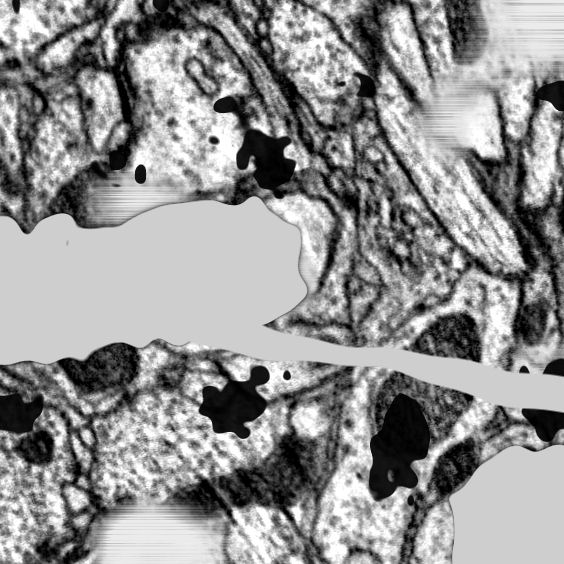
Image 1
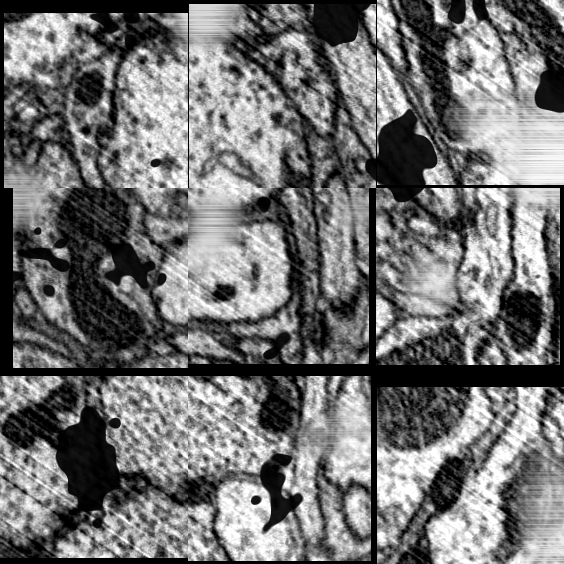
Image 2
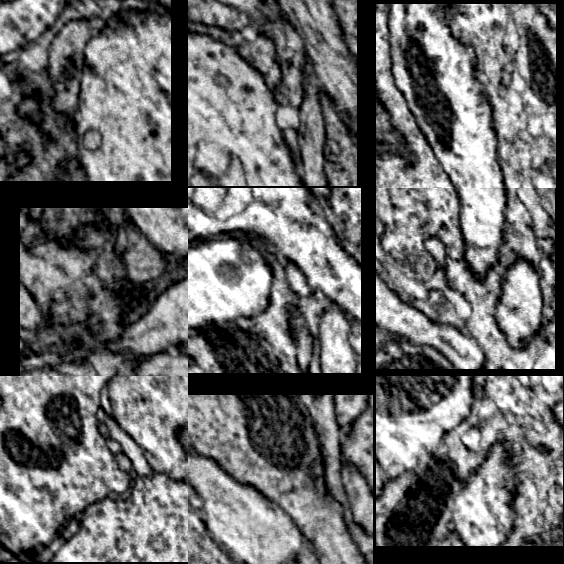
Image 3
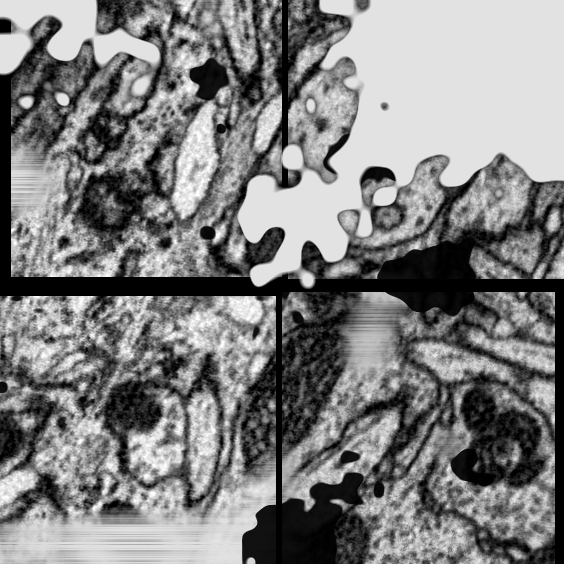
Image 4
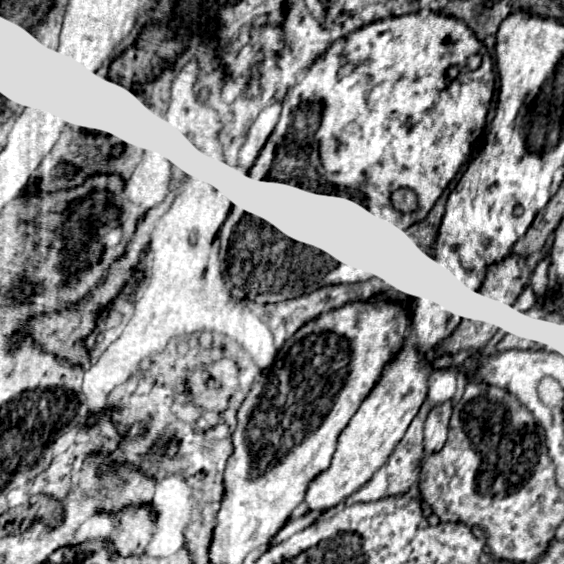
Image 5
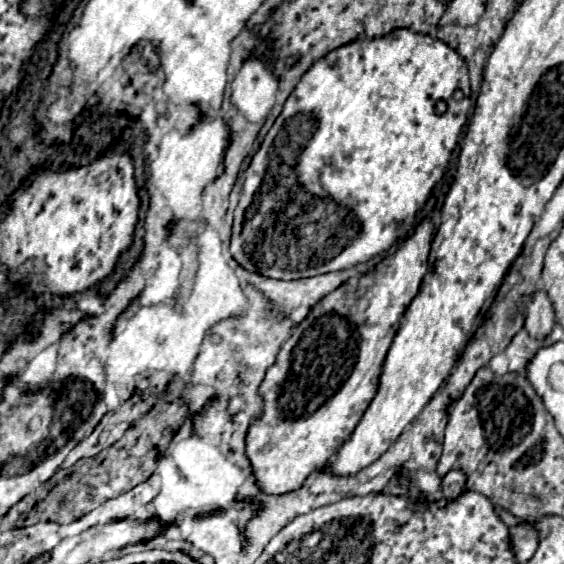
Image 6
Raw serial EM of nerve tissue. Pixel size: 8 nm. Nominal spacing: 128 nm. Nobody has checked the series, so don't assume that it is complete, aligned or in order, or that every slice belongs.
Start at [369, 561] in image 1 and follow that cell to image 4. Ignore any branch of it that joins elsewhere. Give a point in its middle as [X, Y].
[202, 409]

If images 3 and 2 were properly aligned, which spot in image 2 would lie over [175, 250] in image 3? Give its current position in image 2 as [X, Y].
[168, 222]

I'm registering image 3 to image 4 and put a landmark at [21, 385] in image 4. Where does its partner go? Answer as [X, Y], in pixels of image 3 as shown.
[525, 364]

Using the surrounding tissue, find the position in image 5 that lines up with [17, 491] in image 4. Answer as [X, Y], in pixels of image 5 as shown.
[16, 492]

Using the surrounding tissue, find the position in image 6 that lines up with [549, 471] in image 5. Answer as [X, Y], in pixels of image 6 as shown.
[560, 451]

